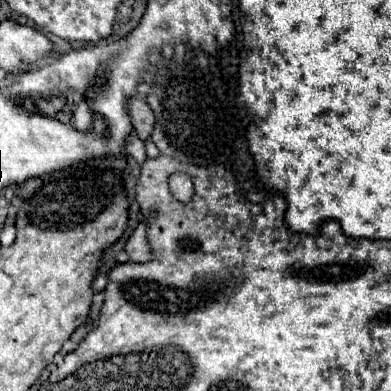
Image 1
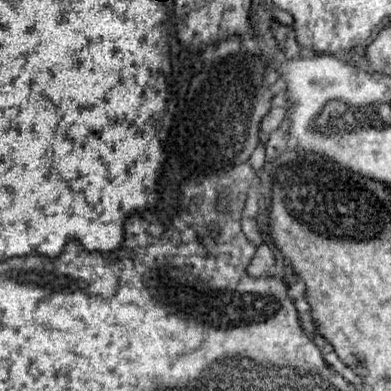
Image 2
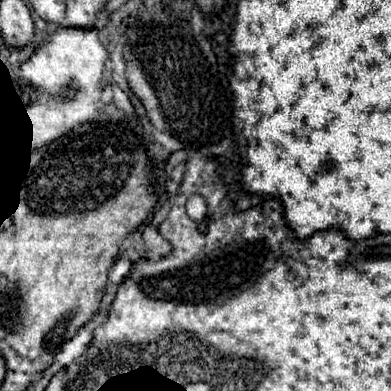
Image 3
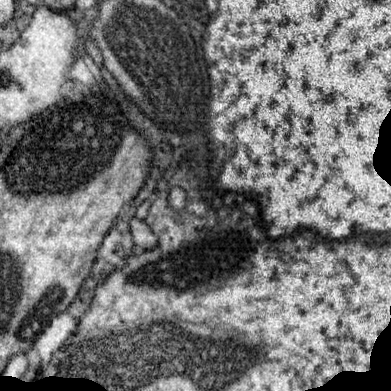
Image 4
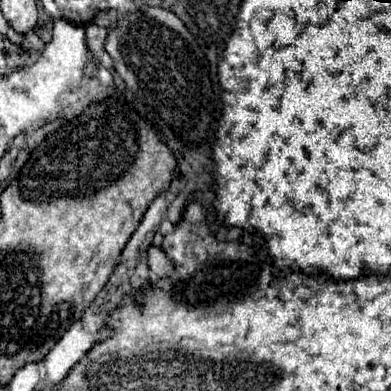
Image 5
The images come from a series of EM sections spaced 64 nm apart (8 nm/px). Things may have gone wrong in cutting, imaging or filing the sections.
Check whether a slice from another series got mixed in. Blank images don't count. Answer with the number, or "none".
none

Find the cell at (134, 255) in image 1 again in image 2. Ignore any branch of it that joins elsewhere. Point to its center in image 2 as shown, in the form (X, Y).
(262, 260)

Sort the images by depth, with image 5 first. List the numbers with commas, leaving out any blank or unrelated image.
5, 4, 3, 2, 1

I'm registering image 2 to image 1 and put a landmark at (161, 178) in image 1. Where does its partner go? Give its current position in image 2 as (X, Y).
(245, 190)

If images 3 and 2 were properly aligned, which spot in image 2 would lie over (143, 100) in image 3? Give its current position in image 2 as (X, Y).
(265, 121)

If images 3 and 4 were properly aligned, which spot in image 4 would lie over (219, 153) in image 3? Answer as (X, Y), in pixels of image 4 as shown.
(200, 143)

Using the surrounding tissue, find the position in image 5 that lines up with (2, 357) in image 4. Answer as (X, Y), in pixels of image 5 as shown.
(7, 373)

